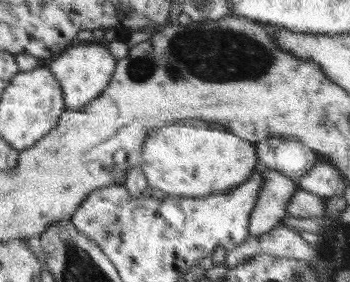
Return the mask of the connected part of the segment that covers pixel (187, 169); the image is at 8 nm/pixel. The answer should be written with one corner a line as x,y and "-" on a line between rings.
181,119
173,125
158,127
148,133
141,152
140,168
150,189
159,189
166,196
201,198
229,192
249,180
259,166
256,144
236,136
218,123
201,119

